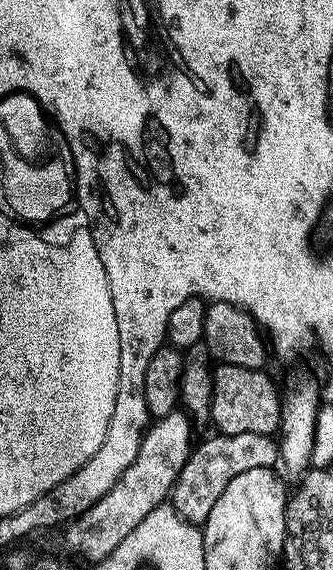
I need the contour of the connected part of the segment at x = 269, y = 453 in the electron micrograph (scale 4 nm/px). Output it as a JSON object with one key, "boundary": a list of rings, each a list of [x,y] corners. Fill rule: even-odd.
{"boundary":[[[241,432],[240,434],[216,433],[215,438],[207,438],[199,447],[187,455],[187,462],[179,470],[169,495],[170,509],[190,524],[202,524],[207,521],[213,504],[225,492],[233,476],[249,472],[249,468],[272,469],[279,462],[279,444],[270,434]]]}

